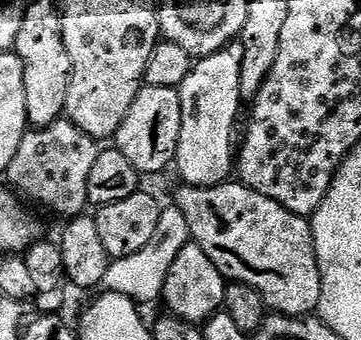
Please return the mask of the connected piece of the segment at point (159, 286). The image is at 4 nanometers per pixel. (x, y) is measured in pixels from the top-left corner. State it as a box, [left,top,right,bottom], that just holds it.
[103,205,190,305]

